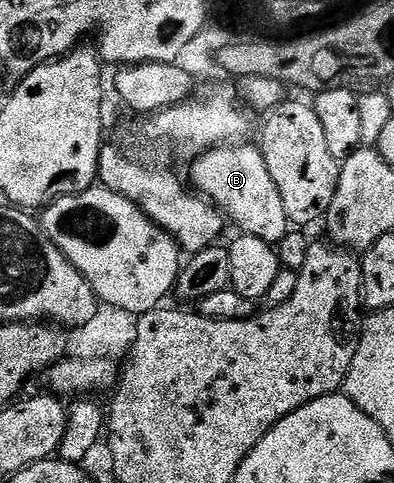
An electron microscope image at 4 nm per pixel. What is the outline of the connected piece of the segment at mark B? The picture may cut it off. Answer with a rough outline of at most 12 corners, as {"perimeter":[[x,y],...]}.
{"perimeter":[[260,147],[192,161],[192,187],[244,235],[291,228]]}

